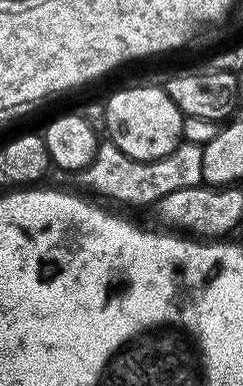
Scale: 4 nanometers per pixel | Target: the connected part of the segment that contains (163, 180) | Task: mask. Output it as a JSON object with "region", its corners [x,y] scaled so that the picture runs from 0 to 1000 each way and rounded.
{"region":[[[436,358],[407,370],[383,420],[358,433],[342,435],[342,440],[309,443],[296,456],[292,443],[284,440],[218,433],[198,451],[198,461],[218,479],[247,487],[284,479],[288,474],[280,472],[288,461],[305,461],[305,472],[317,479],[309,484],[317,490],[358,492],[354,487],[379,487],[403,503],[469,513],[527,528],[626,526],[630,531],[654,526],[654,521],[700,497],[728,495],[733,487],[815,482],[835,474],[831,386],[835,381],[819,370],[761,365],[728,378],[716,396],[691,399],[683,407],[658,409],[650,417],[568,420],[551,417],[535,407],[519,407],[498,386],[469,373],[461,360]]]}

